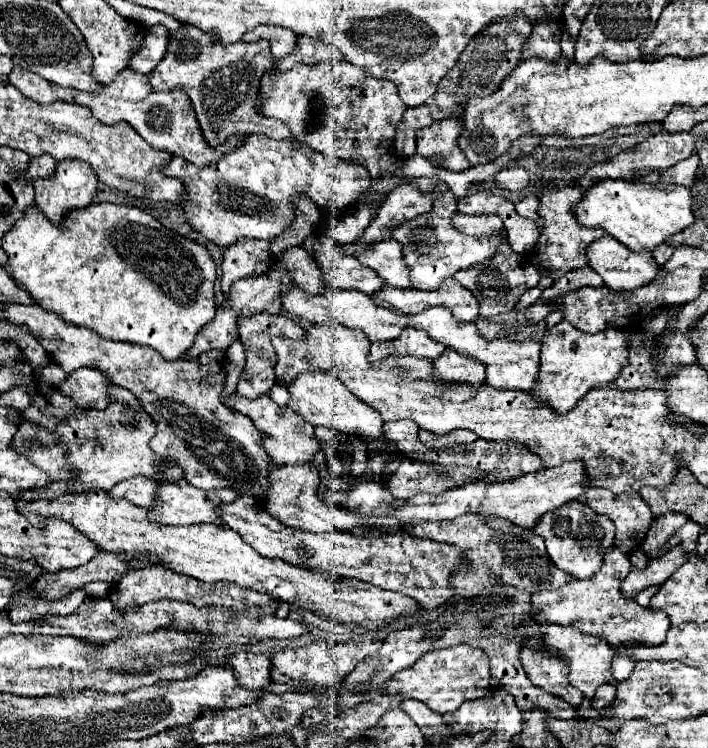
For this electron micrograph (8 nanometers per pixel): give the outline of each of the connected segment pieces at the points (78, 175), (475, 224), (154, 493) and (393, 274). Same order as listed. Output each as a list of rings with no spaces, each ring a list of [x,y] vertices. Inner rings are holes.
[[[64,160],[64,162],[56,164],[54,176],[44,178],[44,180],[36,178],[32,184],[36,190],[36,206],[40,208],[40,212],[52,224],[60,226],[70,210],[80,210],[80,208],[86,208],[94,202],[98,176],[96,176],[96,172],[92,172],[92,168],[88,168],[88,164],[84,164],[80,160]]]
[[[458,212],[454,216],[454,226],[464,234],[492,234],[502,230],[502,238],[506,238],[502,220],[498,216],[466,216]]]
[[[137,476],[118,483],[108,494],[112,498],[126,498],[132,504],[142,506],[142,508],[154,508],[156,498],[158,498],[158,490],[160,490],[158,480]]]
[[[382,240],[380,244],[374,244],[370,250],[356,254],[356,258],[364,266],[376,270],[386,284],[398,286],[398,288],[412,288],[410,276],[408,276],[410,270],[406,266],[400,242]]]

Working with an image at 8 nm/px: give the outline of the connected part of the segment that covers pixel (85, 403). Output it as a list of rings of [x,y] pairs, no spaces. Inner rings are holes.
[[[78,368],[66,376],[62,384],[56,386],[58,392],[72,398],[72,402],[80,408],[106,408],[110,404],[108,388],[104,384],[104,376],[92,368]]]

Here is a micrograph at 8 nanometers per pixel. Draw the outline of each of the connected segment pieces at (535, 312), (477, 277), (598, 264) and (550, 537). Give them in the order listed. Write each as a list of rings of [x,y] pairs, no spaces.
[[[536,300],[536,302],[528,308],[528,314],[526,314],[526,316],[528,316],[530,322],[540,322],[540,320],[546,318],[548,310],[550,310],[550,308],[544,304],[544,300]]]
[[[502,243],[494,255],[494,260],[484,262],[484,264],[474,264],[472,268],[456,272],[456,276],[454,276],[464,288],[470,288],[470,292],[476,296],[476,300],[480,302],[480,316],[484,316],[484,318],[514,310],[514,306],[520,300],[520,296],[524,294],[524,290],[536,286],[540,280],[540,272],[530,262],[526,262],[526,288],[522,288],[522,286],[512,288],[508,284],[508,279],[498,274],[500,270],[496,270],[498,268],[496,256],[511,252],[514,251],[510,244]]]
[[[602,236],[600,240],[592,242],[586,250],[586,256],[590,260],[590,266],[602,276],[604,284],[616,292],[630,292],[636,290],[648,282],[652,282],[662,266],[654,260],[654,256],[650,252],[632,252],[630,248],[624,248],[624,244],[620,244],[618,240],[612,240],[612,236]]]
[[[584,502],[568,504],[568,508],[560,508],[560,512],[548,512],[548,516],[536,524],[534,532],[544,538],[550,560],[576,580],[588,580],[594,576],[602,566],[606,548],[614,544],[612,520],[592,512],[592,508],[588,508]]]

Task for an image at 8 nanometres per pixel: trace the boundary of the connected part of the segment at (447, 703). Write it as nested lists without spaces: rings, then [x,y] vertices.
[[[458,644],[444,650],[432,650],[418,664],[396,672],[388,682],[388,694],[402,694],[404,698],[416,698],[438,714],[454,712],[460,704],[486,696],[490,686],[490,658],[486,650]]]

